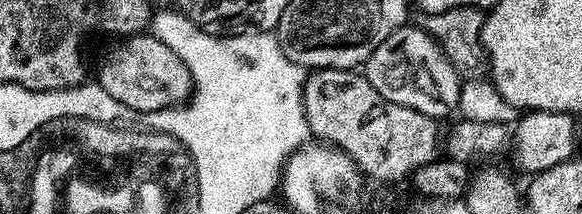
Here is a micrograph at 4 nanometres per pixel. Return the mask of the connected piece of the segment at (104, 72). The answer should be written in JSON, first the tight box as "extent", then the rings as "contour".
{"extent":[96,35,194,114],"contour":[[[149,35],[123,37],[114,43],[98,65],[96,83],[116,103],[132,107],[135,114],[177,107],[191,96],[194,87],[186,61],[168,43]]]}

